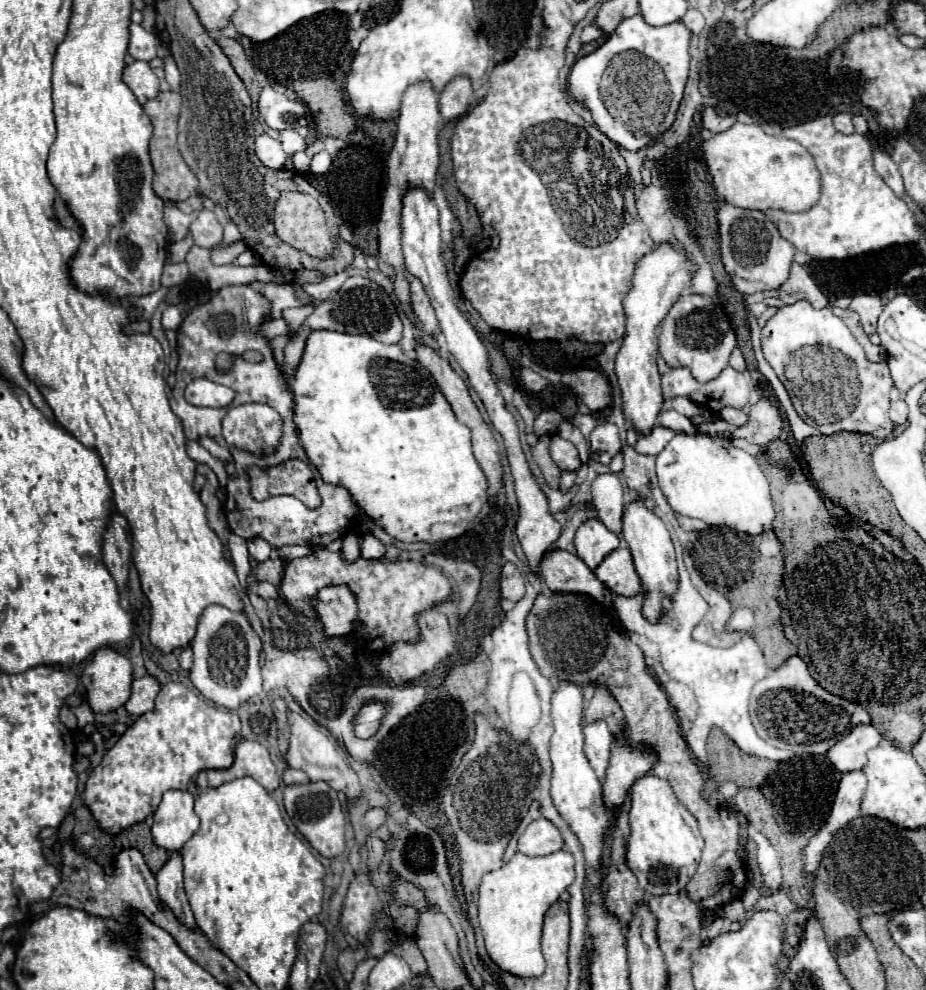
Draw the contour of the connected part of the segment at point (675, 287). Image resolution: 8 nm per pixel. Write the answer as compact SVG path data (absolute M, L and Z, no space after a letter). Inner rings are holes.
M672 244L656 246L636 264L632 288L624 298L626 336L618 352L620 356L616 356L616 376L620 380L624 416L638 434L650 434L652 428L656 426L658 414L662 412L664 398L660 388L660 374L656 368L656 356L658 356L656 330L660 320L668 314L672 304L682 294L682 290L690 286L692 272L694 272L694 264L688 260L682 248L676 248Z

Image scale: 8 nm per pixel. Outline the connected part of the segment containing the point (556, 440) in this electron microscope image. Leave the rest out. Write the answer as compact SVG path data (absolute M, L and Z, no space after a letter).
M558 434L552 436L552 442L550 442L550 456L552 460L558 464L560 470L570 470L570 472L576 472L582 462L578 458L578 450L572 442L560 438Z

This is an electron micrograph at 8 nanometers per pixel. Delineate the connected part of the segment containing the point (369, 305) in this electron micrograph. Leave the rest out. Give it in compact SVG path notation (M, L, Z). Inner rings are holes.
M350 276L342 288L338 290L338 294L330 300L320 302L314 312L304 320L304 324L300 326L300 330L290 338L290 342L284 348L284 366L282 366L282 376L294 376L302 352L304 352L304 344L306 338L312 330L336 330L336 332L346 332L346 334L368 334L372 338L376 338L378 342L384 344L396 344L402 336L402 322L398 318L396 306L390 302L388 294L384 292L384 288L380 288L376 282L372 282L370 278L364 276Z

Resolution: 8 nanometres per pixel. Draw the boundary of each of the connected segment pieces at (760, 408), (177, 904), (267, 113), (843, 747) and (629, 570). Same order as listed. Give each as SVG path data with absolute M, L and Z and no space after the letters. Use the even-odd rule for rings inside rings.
M760 398L750 408L750 420L748 424L736 428L732 424L702 424L700 426L706 434L722 436L722 438L744 438L752 444L766 446L768 442L780 438L782 432L782 412L770 398Z
M172 852L170 860L164 864L164 868L156 874L158 880L158 894L160 900L174 912L180 924L184 924L190 930L198 930L196 920L192 916L188 896L184 892L184 882L182 882L182 858L178 852Z
M266 86L260 92L258 112L266 120L266 124L274 130L286 130L298 126L304 128L310 124L304 104L300 100L290 100L272 86Z
M856 724L846 738L836 742L828 750L826 756L840 772L862 770L866 764L866 752L872 746L876 746L880 740L882 734L872 724Z
M628 548L612 550L594 570L594 574L616 596L634 596L640 592L640 578L632 566Z

